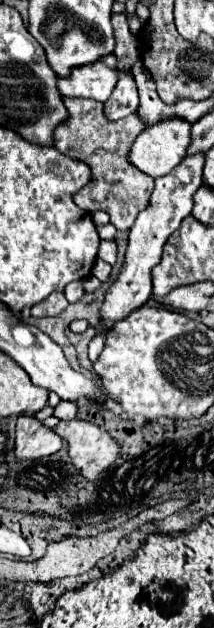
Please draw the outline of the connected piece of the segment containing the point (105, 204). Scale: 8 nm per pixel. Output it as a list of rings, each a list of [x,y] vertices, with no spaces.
[[[64,98],[64,104],[70,118],[66,124],[56,128],[56,150],[72,160],[84,162],[92,172],[92,178],[84,186],[84,190],[78,190],[72,196],[74,204],[88,212],[104,210],[110,214],[110,222],[118,230],[130,230],[138,212],[148,208],[154,190],[154,178],[140,174],[140,170],[132,168],[132,164],[128,162],[128,150],[136,136],[142,132],[138,114],[132,114],[118,122],[108,122],[102,112],[102,102],[90,98]]]

